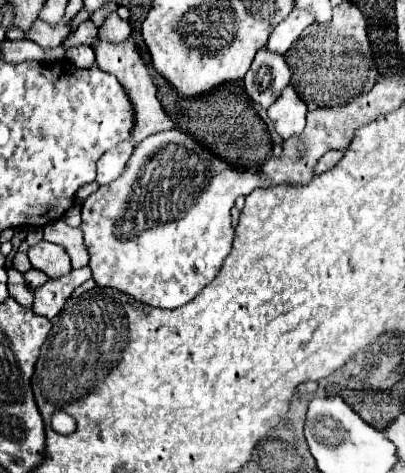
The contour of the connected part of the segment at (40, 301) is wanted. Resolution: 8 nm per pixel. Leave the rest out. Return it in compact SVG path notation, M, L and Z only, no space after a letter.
M81 267L81 269L71 269L67 275L59 279L49 279L45 285L33 289L33 305L31 305L33 313L53 319L63 309L73 289L83 285L87 279L91 279L91 269Z

